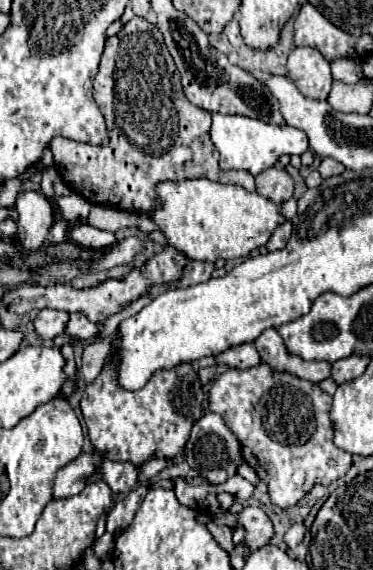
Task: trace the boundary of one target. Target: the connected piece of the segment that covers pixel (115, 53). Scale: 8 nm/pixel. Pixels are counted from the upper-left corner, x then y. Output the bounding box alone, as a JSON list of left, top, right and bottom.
[50,17,254,213]

